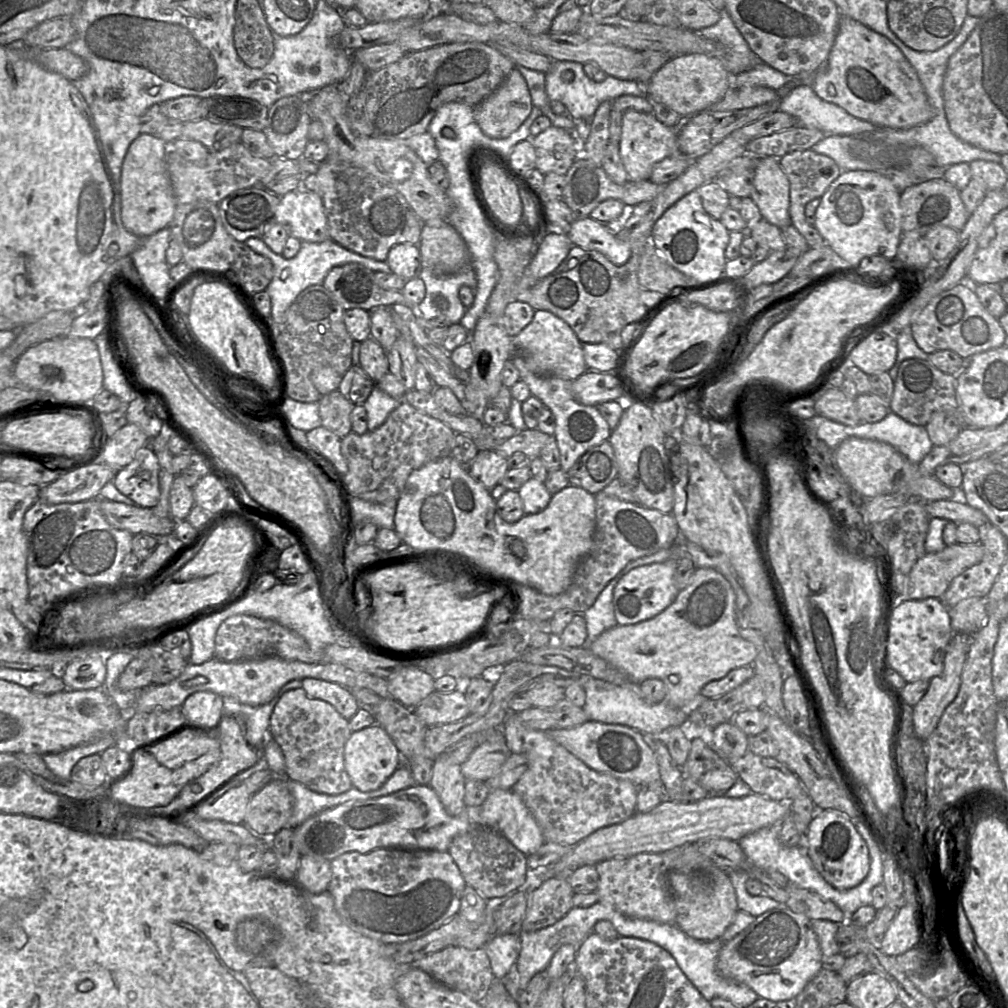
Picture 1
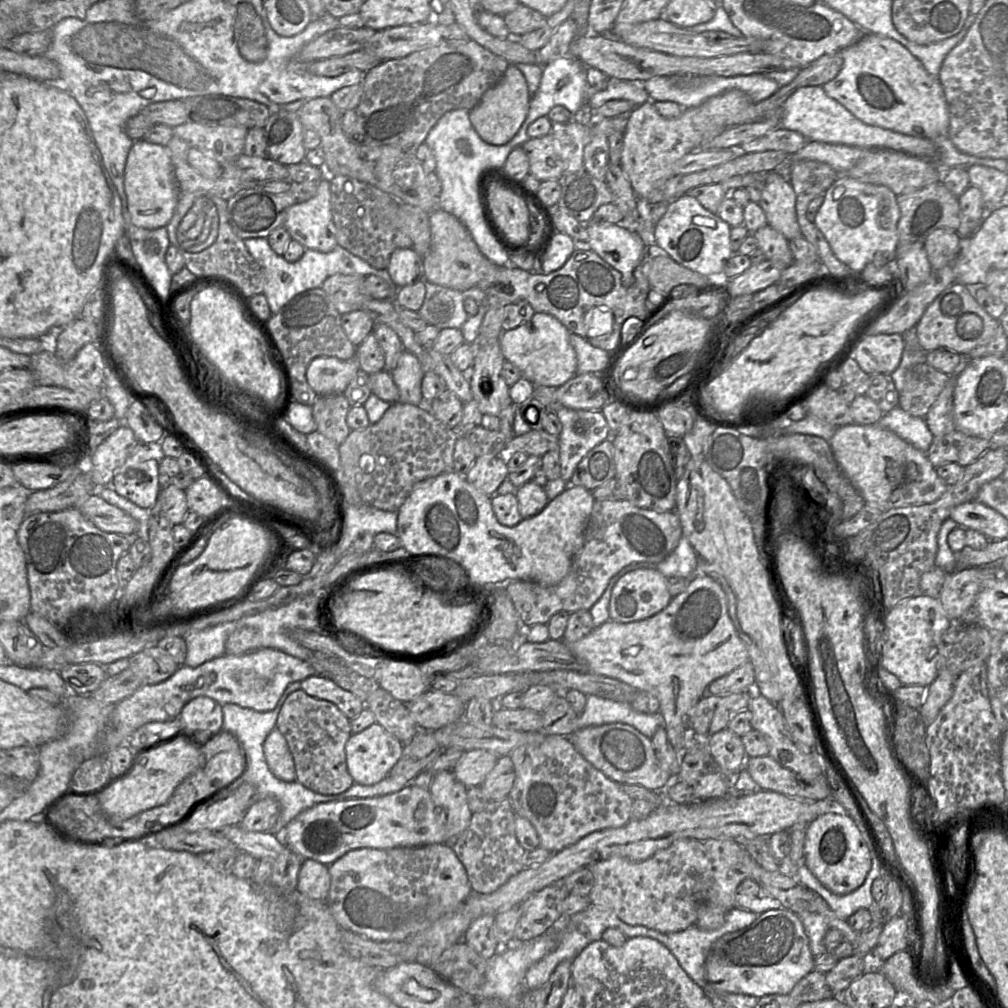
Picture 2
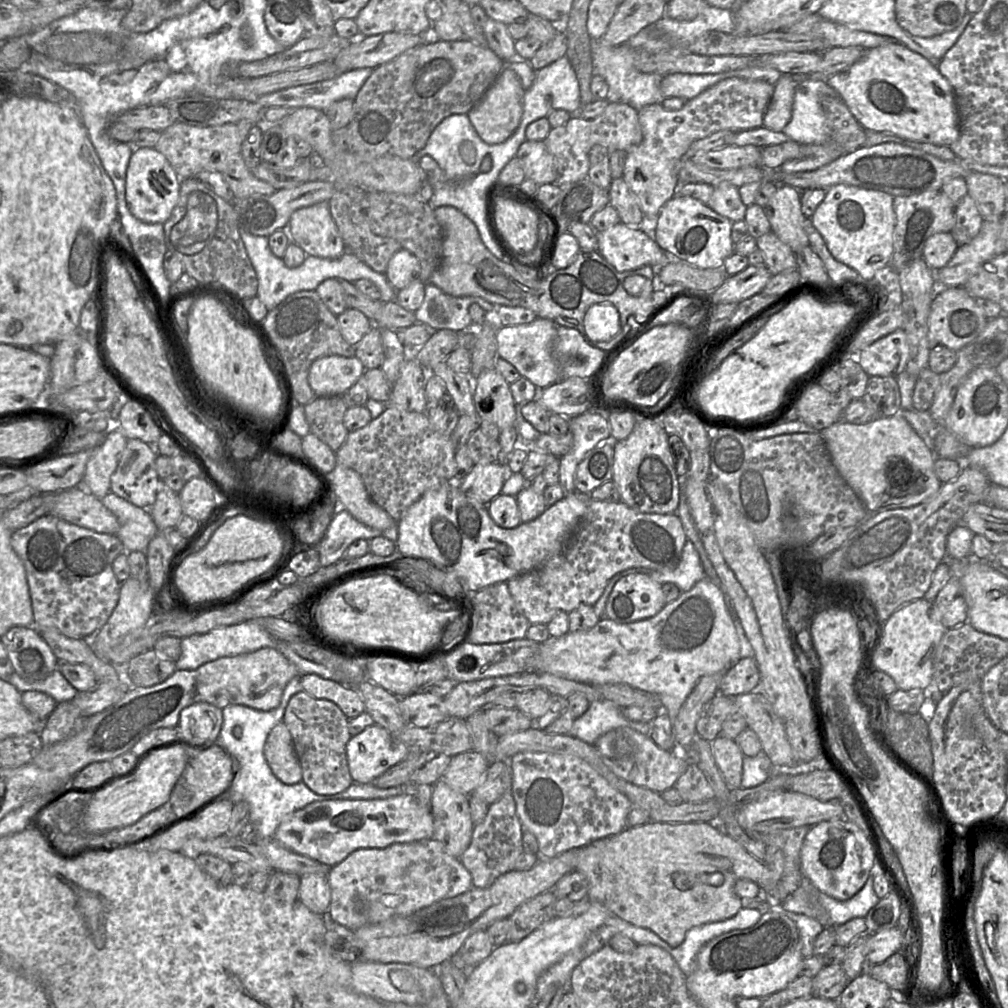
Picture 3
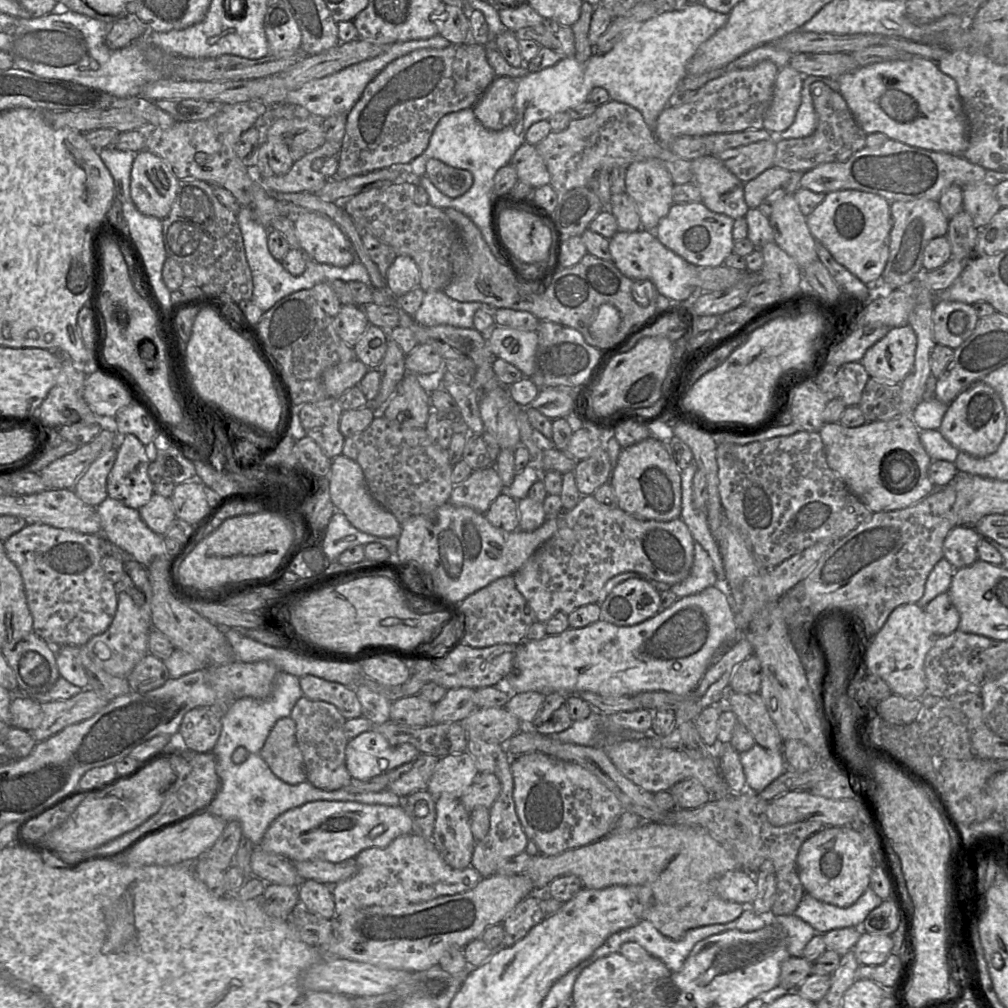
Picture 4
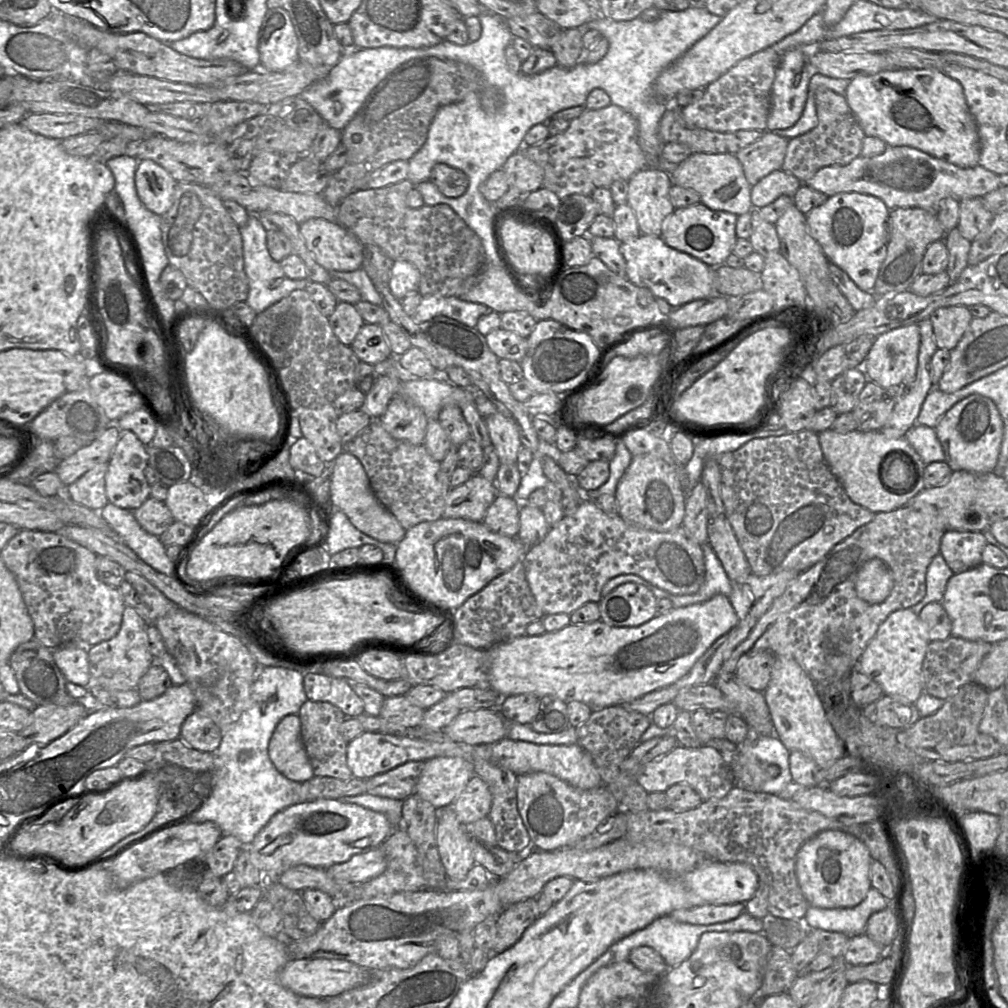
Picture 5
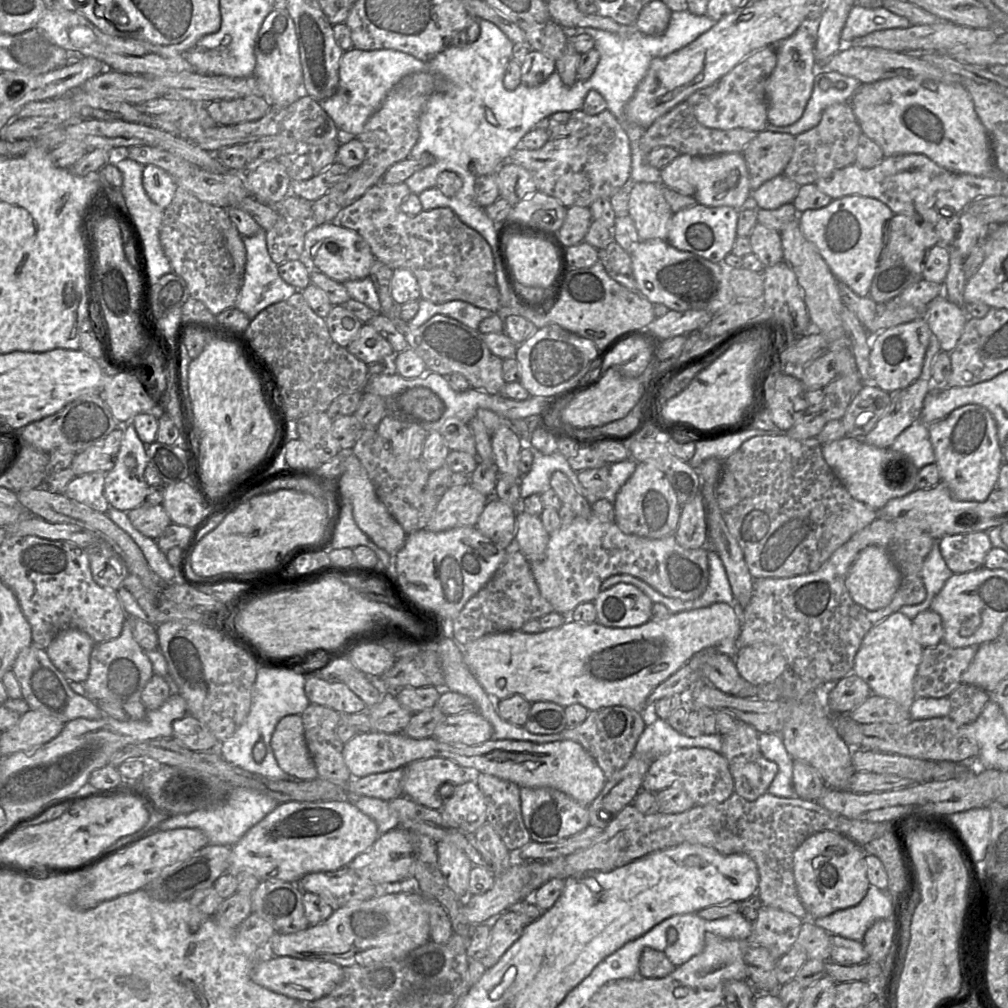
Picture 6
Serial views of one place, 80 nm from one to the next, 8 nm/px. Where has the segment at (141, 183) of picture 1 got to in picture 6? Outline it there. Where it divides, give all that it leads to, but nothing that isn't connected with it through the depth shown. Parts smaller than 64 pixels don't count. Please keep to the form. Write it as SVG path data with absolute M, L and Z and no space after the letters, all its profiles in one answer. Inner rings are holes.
M148 164L143 167L143 187L153 202L166 209L173 200L177 184L164 169Z

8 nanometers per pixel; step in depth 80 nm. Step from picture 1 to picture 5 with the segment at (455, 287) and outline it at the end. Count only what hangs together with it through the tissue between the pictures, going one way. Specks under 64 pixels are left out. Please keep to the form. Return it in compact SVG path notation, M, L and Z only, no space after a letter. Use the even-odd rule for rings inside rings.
M437 295L422 296L412 319L420 324L437 316L446 316L471 328L475 328L480 316L490 314L492 309L486 305L463 301L459 297Z

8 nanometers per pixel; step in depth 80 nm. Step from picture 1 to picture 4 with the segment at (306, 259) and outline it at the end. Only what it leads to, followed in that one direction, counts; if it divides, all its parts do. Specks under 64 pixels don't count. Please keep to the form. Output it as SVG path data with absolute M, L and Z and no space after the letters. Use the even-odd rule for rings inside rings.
M241 207L239 213L237 214L238 225L242 234L245 254L251 269L253 278L253 295L252 301L264 312L273 307L282 298L297 292L302 289L309 290L313 288L316 284L322 282L328 282L330 280L339 279L344 282L358 281L367 285L373 296L373 302L377 305L384 305L388 303L394 303L394 298L391 297L388 291L380 290L373 286L370 276L366 268L357 262L353 262L351 265L346 267L336 267L328 264L318 263L313 259L307 260L306 269L303 274L299 276L291 275L282 266L282 263L270 254L268 250L268 231L259 224L255 219L251 207Z

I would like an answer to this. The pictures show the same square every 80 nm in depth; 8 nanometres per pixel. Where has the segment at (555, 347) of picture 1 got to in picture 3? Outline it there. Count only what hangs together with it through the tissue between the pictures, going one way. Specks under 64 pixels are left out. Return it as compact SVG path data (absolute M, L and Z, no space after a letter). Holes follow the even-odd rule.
M537 317L529 324L501 326L496 333L497 354L511 363L521 376L531 381L538 389L544 389L560 380L559 367L553 357L553 343L557 324Z

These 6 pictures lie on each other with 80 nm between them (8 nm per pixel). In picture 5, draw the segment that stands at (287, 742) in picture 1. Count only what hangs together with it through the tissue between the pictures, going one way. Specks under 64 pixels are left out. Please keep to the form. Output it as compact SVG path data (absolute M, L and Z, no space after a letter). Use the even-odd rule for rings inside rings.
M306 700L297 714L301 723L302 741L313 768L314 776L332 777L348 780L352 773L346 763L347 744L342 738L339 728L346 716L342 711L328 703Z

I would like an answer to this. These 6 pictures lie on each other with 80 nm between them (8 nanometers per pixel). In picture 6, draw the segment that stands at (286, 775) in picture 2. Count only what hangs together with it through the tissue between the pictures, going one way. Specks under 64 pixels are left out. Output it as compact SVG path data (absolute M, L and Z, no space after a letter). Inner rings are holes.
M287 715L277 723L271 747L278 766L285 773L300 781L318 778L306 745L301 715Z

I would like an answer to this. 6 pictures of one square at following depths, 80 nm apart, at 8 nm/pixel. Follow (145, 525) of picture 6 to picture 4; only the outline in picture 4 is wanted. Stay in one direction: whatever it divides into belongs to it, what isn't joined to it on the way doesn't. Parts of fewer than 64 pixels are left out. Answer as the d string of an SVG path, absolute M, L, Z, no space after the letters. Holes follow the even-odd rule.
M154 494L150 501L139 509L139 513L147 526L155 533L164 536L176 519L170 498Z

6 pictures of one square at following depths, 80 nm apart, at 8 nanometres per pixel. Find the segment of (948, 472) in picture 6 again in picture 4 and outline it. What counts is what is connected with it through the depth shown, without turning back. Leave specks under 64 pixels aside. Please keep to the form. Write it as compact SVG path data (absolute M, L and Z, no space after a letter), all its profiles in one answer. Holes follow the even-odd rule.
M983 381L962 391L949 405L939 428L944 438L959 451L986 457L997 451L1007 428L1007 416L998 393Z

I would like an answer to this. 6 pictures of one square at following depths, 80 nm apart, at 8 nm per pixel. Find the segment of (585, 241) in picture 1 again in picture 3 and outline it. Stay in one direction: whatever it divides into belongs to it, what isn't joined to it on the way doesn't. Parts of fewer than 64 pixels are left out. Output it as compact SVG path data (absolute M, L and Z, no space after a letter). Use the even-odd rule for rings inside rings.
M622 222L597 232L598 252L619 272L651 266L655 275L670 261L657 242L640 227Z

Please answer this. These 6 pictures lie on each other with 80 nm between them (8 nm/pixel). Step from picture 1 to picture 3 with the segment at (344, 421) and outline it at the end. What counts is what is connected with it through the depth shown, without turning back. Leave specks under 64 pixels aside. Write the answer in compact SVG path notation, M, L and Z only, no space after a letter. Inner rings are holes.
M341 396L317 397L304 405L310 433L336 452L344 443L348 431L343 424L347 406Z

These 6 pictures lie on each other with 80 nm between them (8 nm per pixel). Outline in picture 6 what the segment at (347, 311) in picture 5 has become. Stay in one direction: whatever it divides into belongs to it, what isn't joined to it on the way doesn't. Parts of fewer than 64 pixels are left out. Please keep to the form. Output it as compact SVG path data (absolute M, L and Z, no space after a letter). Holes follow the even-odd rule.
M335 305L325 318L332 339L346 348L362 326L362 322L343 305Z

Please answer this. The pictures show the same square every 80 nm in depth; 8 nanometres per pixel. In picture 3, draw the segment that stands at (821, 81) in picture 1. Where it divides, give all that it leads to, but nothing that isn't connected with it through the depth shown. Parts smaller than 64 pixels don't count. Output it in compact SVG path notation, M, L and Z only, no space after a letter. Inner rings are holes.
M900 42L864 49L863 57L827 80L865 130L889 132L904 141L948 146L960 136L953 88L935 66Z

